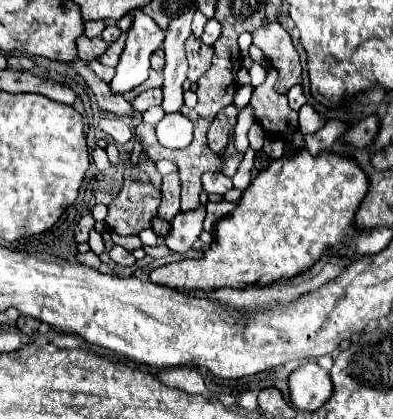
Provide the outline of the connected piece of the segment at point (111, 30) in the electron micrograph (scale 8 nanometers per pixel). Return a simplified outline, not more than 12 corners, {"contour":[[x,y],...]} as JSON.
{"contour":[[106,20],[102,32],[108,44],[112,44],[122,32],[116,20]]}

